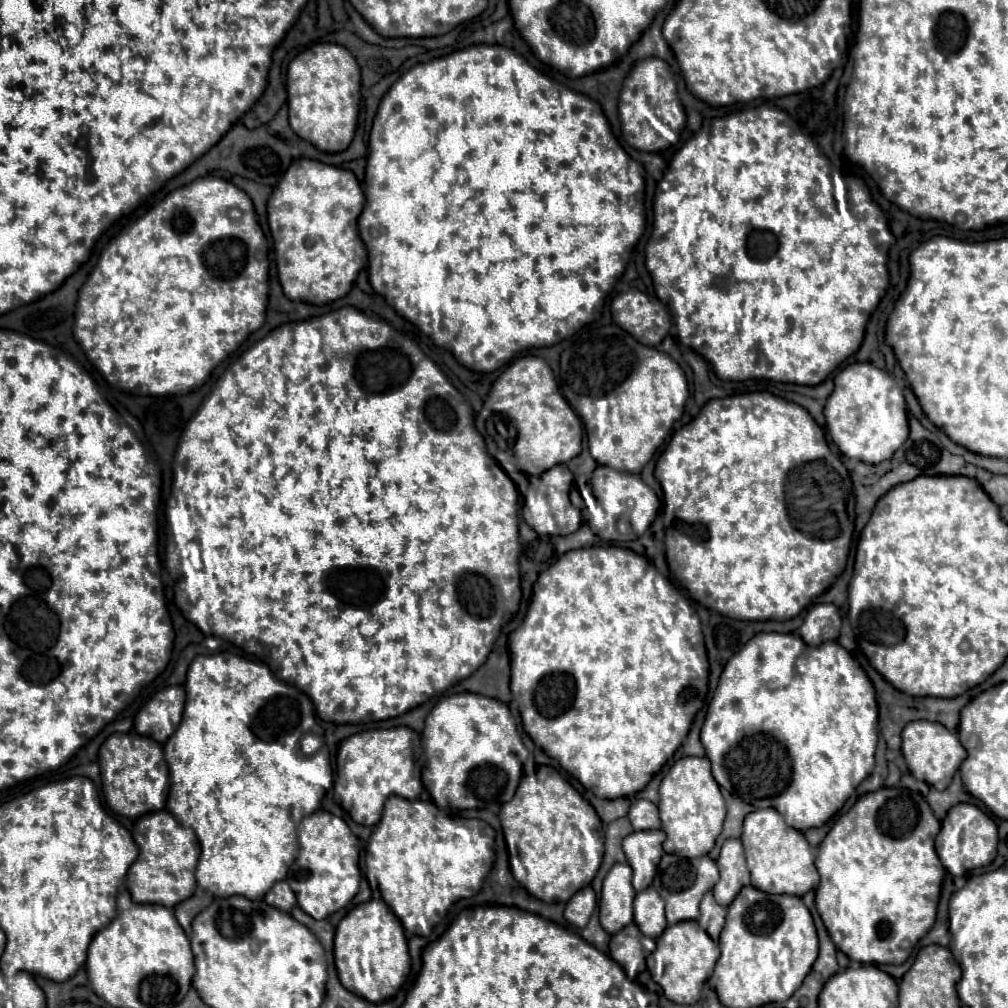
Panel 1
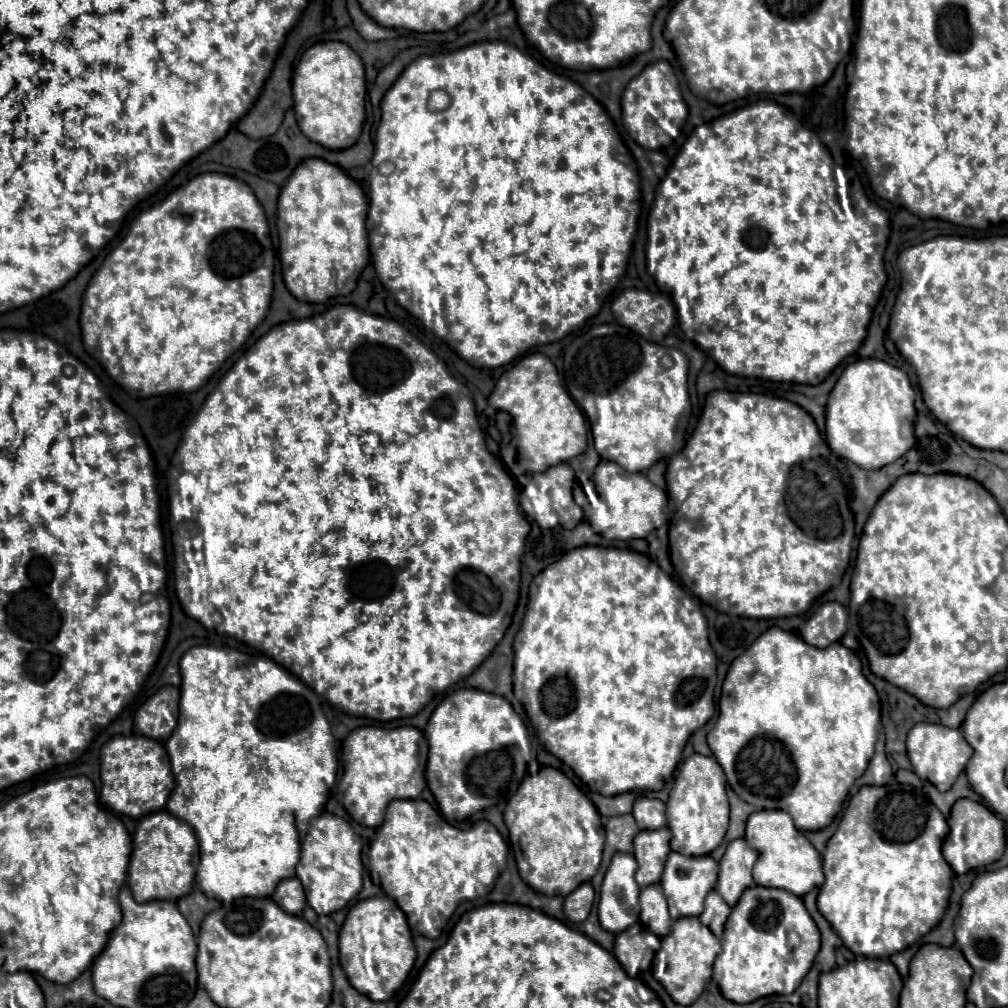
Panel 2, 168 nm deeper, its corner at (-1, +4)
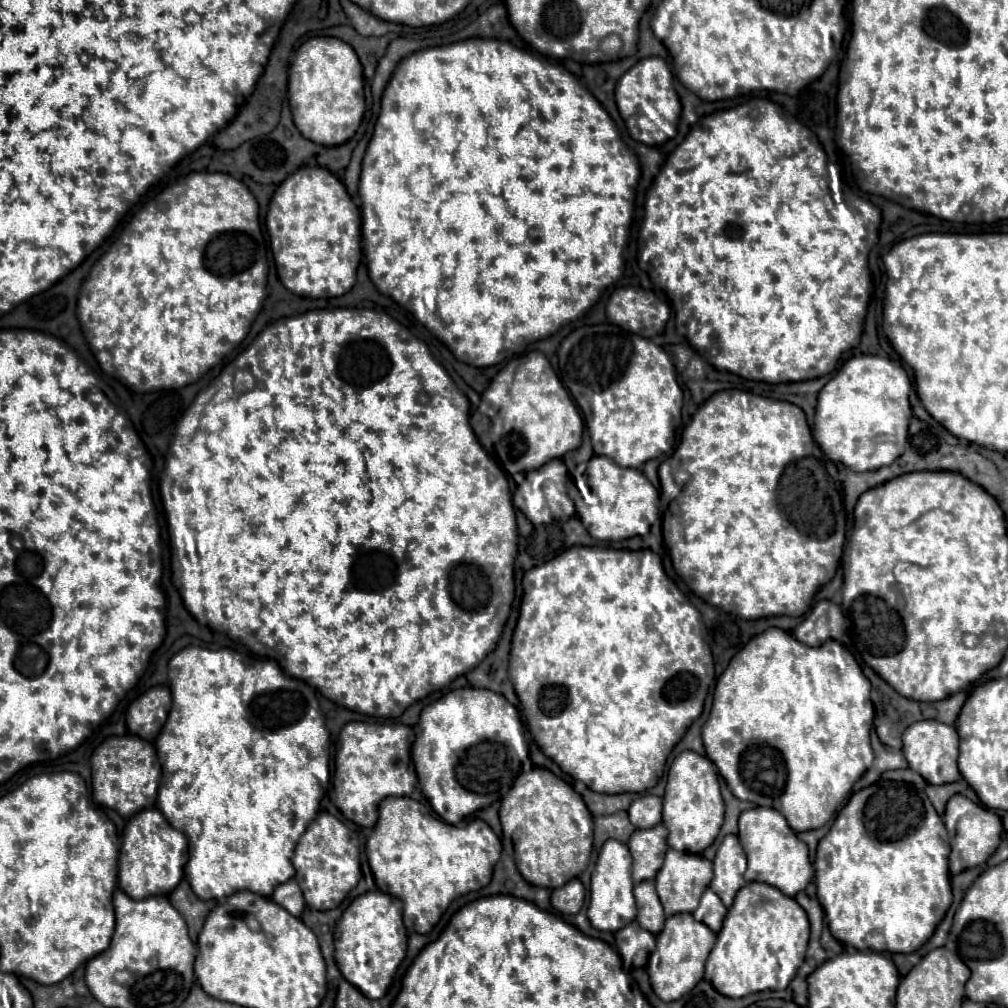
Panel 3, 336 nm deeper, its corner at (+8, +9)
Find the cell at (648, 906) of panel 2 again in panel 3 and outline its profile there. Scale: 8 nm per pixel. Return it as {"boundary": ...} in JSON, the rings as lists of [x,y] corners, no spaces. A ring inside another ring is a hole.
{"boundary":[[[642,881],[634,887],[634,897],[636,897],[636,907],[638,915],[636,921],[650,933],[660,933],[664,927],[664,911],[662,905],[658,903],[658,893],[654,891],[654,881]]]}

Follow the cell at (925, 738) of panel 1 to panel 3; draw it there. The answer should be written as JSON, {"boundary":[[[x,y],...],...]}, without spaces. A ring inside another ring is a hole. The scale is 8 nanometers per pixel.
{"boundary":[[[928,719],[928,721],[918,721],[912,723],[904,735],[902,735],[902,751],[904,757],[910,765],[912,771],[916,771],[918,775],[922,775],[930,785],[944,785],[944,783],[952,783],[960,779],[960,771],[958,771],[958,733],[952,725],[944,725],[940,721]]]}

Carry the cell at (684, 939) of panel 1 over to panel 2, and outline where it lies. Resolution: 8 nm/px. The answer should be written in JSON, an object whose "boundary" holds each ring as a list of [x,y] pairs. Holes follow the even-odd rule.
{"boundary":[[[695,916],[679,918],[673,924],[673,932],[661,938],[661,948],[653,961],[653,976],[663,984],[673,1002],[693,1004],[705,990],[705,984],[711,980],[713,962],[719,954],[719,948],[719,938],[715,938],[713,932],[707,926],[703,926]]]}

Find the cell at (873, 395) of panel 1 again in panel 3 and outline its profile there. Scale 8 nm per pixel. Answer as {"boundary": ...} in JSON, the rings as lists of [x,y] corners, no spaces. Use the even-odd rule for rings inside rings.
{"boundary":[[[858,355],[848,359],[842,369],[822,387],[818,393],[816,417],[814,417],[814,439],[822,447],[824,455],[832,461],[840,461],[852,471],[874,471],[878,467],[890,465],[902,455],[908,443],[908,423],[912,409],[908,403],[910,379],[902,367],[896,367],[890,359],[878,355]]]}

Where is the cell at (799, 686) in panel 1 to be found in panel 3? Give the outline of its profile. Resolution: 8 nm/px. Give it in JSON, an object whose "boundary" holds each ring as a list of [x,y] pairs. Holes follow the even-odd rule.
{"boundary":[[[770,627],[752,637],[732,657],[722,679],[718,677],[714,705],[702,727],[702,741],[706,755],[716,763],[720,775],[738,799],[778,809],[798,833],[822,827],[842,805],[858,777],[872,765],[872,719],[870,681],[850,651],[838,641],[808,647],[792,633]]]}

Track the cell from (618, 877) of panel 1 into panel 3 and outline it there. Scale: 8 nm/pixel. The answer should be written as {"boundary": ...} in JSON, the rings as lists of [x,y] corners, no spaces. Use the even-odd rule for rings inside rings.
{"boundary":[[[608,839],[600,851],[596,869],[592,873],[592,887],[590,887],[590,905],[588,905],[588,919],[600,931],[618,931],[636,917],[636,905],[632,895],[632,877],[630,877],[630,851],[624,843],[616,839]]]}

